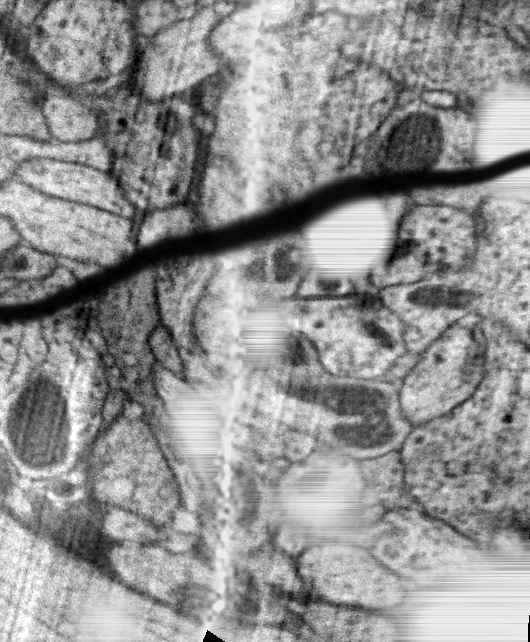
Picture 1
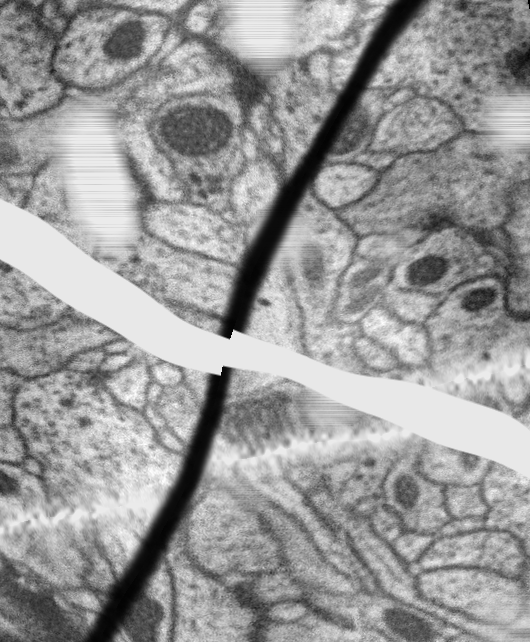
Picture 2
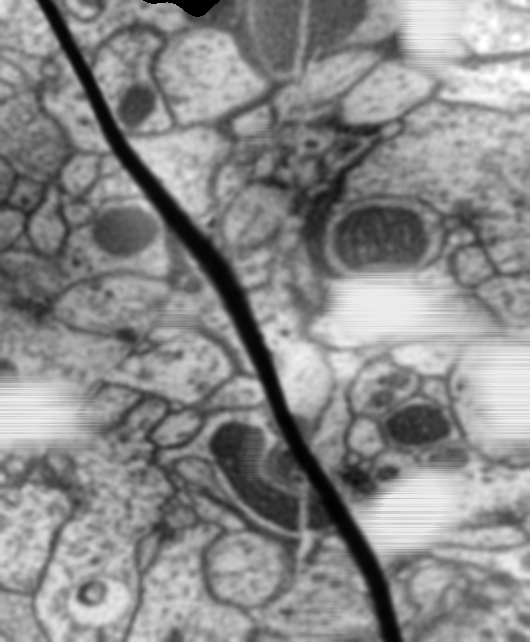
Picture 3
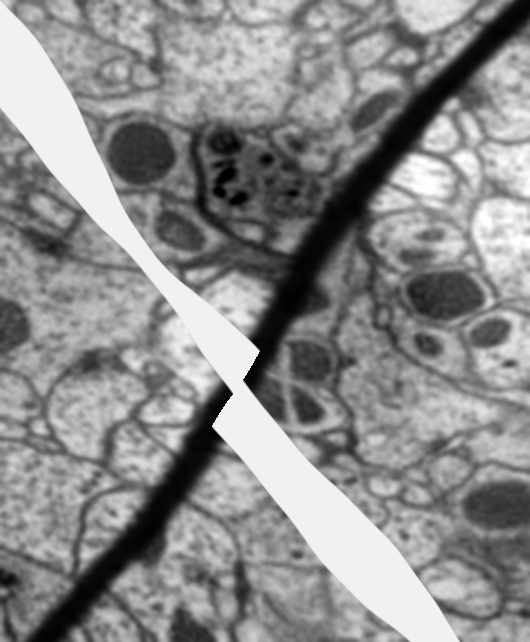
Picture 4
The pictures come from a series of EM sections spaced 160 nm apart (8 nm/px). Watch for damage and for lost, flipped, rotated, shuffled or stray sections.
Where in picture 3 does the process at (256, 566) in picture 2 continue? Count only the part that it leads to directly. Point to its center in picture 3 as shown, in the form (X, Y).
(246, 568)

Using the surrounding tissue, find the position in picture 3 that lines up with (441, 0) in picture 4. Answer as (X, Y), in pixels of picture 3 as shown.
(422, 81)

